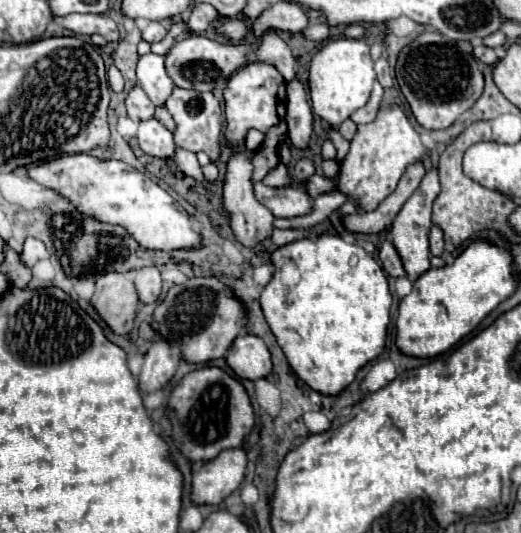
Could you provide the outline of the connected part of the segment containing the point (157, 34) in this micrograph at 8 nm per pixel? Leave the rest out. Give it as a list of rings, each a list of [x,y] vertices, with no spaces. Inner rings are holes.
[[[150,21],[150,23],[142,29],[142,39],[148,41],[148,43],[156,43],[156,41],[162,41],[166,33],[168,33],[168,31],[166,31],[158,21]]]

